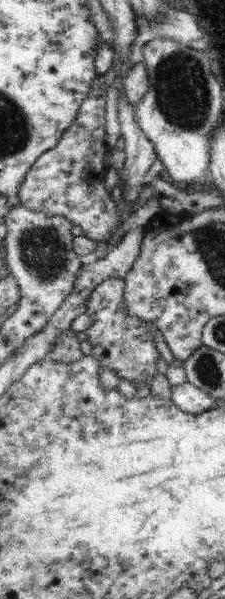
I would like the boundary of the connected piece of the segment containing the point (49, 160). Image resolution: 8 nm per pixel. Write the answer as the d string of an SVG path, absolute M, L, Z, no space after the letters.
M98 76L93 85L91 95L83 102L79 117L76 122L64 133L60 144L51 151L44 153L44 156L34 165L27 174L19 192L19 199L28 208L36 212L45 212L50 216L63 216L70 219L83 230L83 236L98 243L108 240L117 227L125 221L120 214L120 207L114 203L111 193L104 189L104 177L108 168L104 165L104 157L109 148L106 146L106 87L102 86L104 79Z

